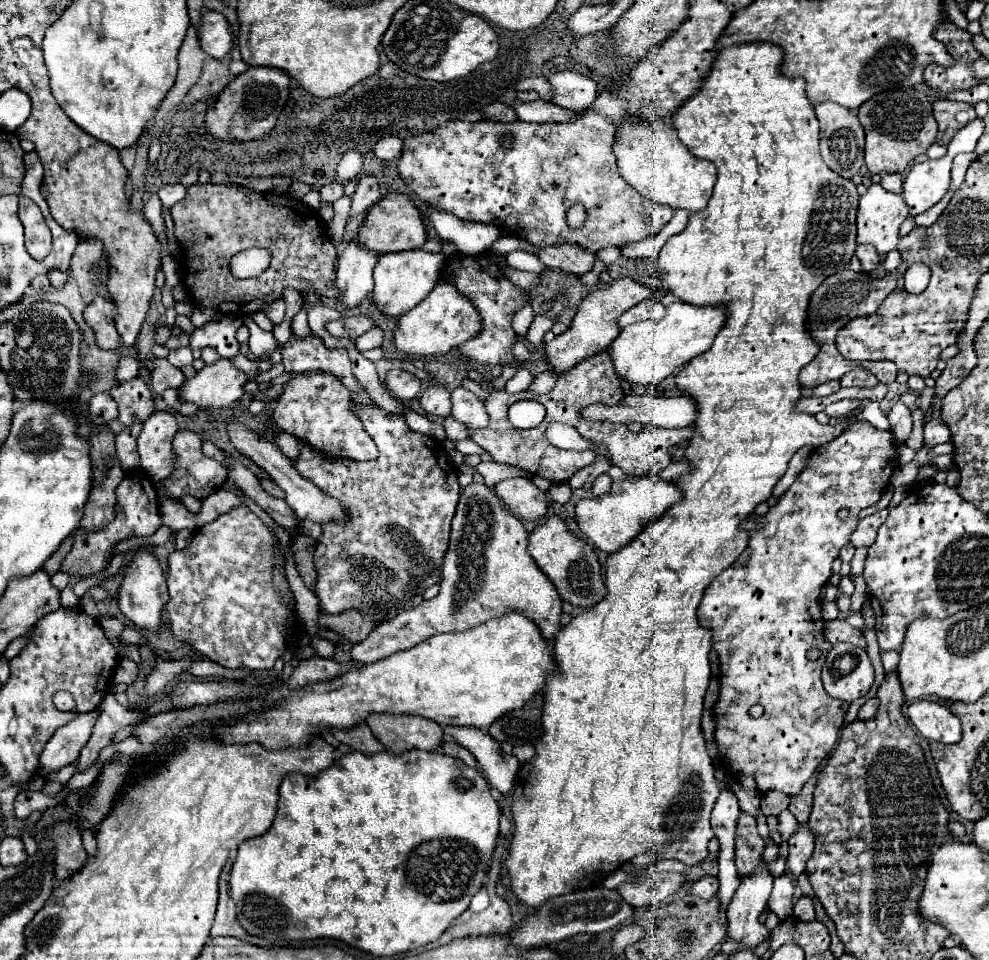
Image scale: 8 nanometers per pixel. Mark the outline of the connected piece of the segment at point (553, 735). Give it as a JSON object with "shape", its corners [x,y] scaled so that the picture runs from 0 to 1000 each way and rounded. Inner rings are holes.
{"shape":[[[777,44],[744,46],[744,48],[738,48],[738,50],[728,52],[726,58],[724,58],[724,63],[722,63],[720,75],[718,75],[716,81],[710,85],[710,92],[708,92],[708,94],[706,94],[706,96],[704,96],[704,98],[702,98],[694,108],[690,108],[690,110],[684,115],[684,119],[679,121],[679,125],[677,125],[677,127],[684,131],[684,135],[686,135],[686,144],[696,152],[696,156],[698,156],[702,163],[706,163],[706,165],[710,165],[710,167],[718,167],[718,169],[724,173],[724,177],[726,177],[726,188],[724,188],[722,202],[720,202],[720,206],[718,206],[714,219],[704,221],[704,223],[698,223],[698,229],[696,229],[694,240],[692,240],[690,244],[686,244],[686,246],[679,246],[679,248],[673,252],[673,256],[669,258],[669,265],[667,265],[667,269],[665,269],[663,283],[665,283],[665,288],[669,290],[671,300],[673,300],[677,306],[681,306],[686,313],[690,313],[690,315],[694,315],[694,317],[702,317],[702,319],[732,319],[732,321],[734,321],[734,335],[732,335],[730,344],[726,346],[726,350],[724,350],[720,363],[718,363],[716,367],[704,371],[700,377],[696,377],[696,381],[692,381],[692,383],[686,388],[686,392],[684,392],[684,402],[686,402],[686,406],[692,408],[692,410],[696,410],[696,413],[704,419],[704,425],[706,425],[706,433],[704,433],[704,438],[702,438],[702,442],[700,442],[700,444],[702,444],[702,450],[700,450],[700,454],[698,454],[698,458],[696,458],[696,467],[692,469],[692,475],[696,477],[700,490],[679,500],[679,502],[690,510],[690,521],[688,521],[686,525],[679,525],[679,527],[677,527],[669,538],[665,538],[663,542],[659,542],[659,544],[657,544],[657,546],[655,546],[655,548],[653,548],[653,550],[651,550],[651,552],[649,552],[647,556],[637,565],[637,567],[633,567],[631,571],[627,571],[625,575],[621,575],[619,579],[615,579],[615,583],[613,583],[613,604],[611,604],[611,606],[613,606],[615,621],[613,621],[607,629],[603,629],[603,631],[599,631],[599,633],[586,638],[582,644],[578,644],[578,648],[576,648],[574,652],[570,652],[570,654],[562,660],[562,665],[560,665],[560,677],[558,677],[558,683],[560,683],[560,690],[562,690],[562,694],[564,694],[564,702],[556,702],[556,706],[554,706],[552,713],[550,713],[550,740],[548,740],[548,756],[550,756],[550,765],[548,765],[546,773],[542,775],[542,788],[540,788],[538,792],[534,792],[532,796],[528,796],[528,800],[526,800],[526,804],[524,804],[524,810],[522,810],[522,819],[520,819],[520,838],[518,838],[520,869],[518,869],[518,877],[516,877],[516,890],[514,890],[514,896],[512,896],[512,904],[514,904],[514,913],[516,913],[516,925],[518,925],[520,933],[524,935],[524,940],[530,942],[530,944],[536,944],[536,946],[546,946],[548,940],[552,940],[552,938],[556,938],[556,935],[560,935],[560,933],[568,933],[568,931],[574,931],[574,929],[580,929],[580,927],[593,927],[593,925],[605,923],[605,921],[609,921],[611,913],[617,913],[617,910],[619,910],[621,906],[625,906],[631,898],[635,898],[637,894],[641,894],[641,892],[645,892],[645,890],[659,890],[663,896],[679,894],[679,896],[688,896],[688,898],[692,898],[692,900],[696,900],[696,902],[702,902],[702,900],[714,896],[714,892],[716,892],[714,879],[722,873],[722,865],[720,865],[720,860],[718,860],[718,846],[720,846],[720,842],[722,842],[722,838],[724,838],[724,831],[726,831],[726,827],[728,827],[728,817],[726,817],[724,810],[722,810],[720,792],[718,792],[718,788],[716,788],[716,783],[714,783],[714,771],[712,771],[710,760],[708,760],[708,746],[710,746],[710,740],[712,740],[710,729],[712,729],[712,723],[714,723],[714,717],[716,717],[716,710],[718,710],[718,690],[716,690],[716,679],[718,679],[718,675],[720,675],[720,663],[718,663],[718,656],[716,656],[716,654],[710,654],[710,652],[708,652],[706,642],[704,642],[704,635],[706,635],[706,631],[708,631],[708,625],[710,625],[712,615],[716,613],[716,608],[718,608],[718,606],[720,606],[728,596],[732,596],[734,592],[738,592],[738,590],[744,585],[744,581],[752,575],[752,571],[756,569],[758,554],[756,554],[756,552],[750,552],[748,546],[750,546],[754,540],[758,540],[758,538],[762,535],[762,529],[764,529],[766,525],[775,523],[775,521],[781,517],[781,508],[785,506],[785,502],[787,502],[787,500],[793,496],[793,492],[797,490],[797,481],[799,481],[799,477],[803,475],[803,471],[805,471],[807,467],[811,467],[811,465],[815,464],[824,464],[824,467],[826,467],[827,465],[837,463],[839,458],[843,458],[845,454],[849,454],[851,448],[855,448],[855,446],[859,444],[857,440],[839,440],[835,442],[835,444],[831,444],[831,442],[829,442],[821,431],[815,431],[815,429],[805,427],[805,421],[807,421],[807,417],[811,415],[811,400],[809,400],[809,396],[807,396],[807,390],[809,390],[809,385],[811,385],[815,379],[819,379],[819,377],[823,375],[825,367],[829,365],[829,358],[825,358],[825,354],[821,354],[821,350],[817,350],[817,342],[815,342],[815,333],[817,333],[817,308],[821,308],[821,304],[823,304],[823,302],[825,302],[825,300],[827,300],[827,298],[829,298],[837,288],[841,288],[841,285],[845,285],[845,283],[851,283],[851,281],[857,277],[857,273],[861,271],[861,267],[863,267],[863,263],[866,263],[866,219],[868,219],[868,206],[870,206],[870,204],[868,204],[868,200],[866,200],[866,192],[863,192],[861,188],[853,188],[853,185],[849,185],[849,183],[847,183],[845,179],[841,179],[841,177],[833,171],[833,167],[829,165],[829,158],[827,158],[827,127],[825,127],[825,119],[823,119],[821,108],[815,104],[815,94],[813,94],[815,88],[813,88],[811,81],[803,81],[803,83],[801,83],[801,81],[793,81],[793,79],[791,79],[791,75],[789,75],[791,58],[789,58],[789,56],[791,56],[789,50],[787,50],[785,46],[777,46]]]}

